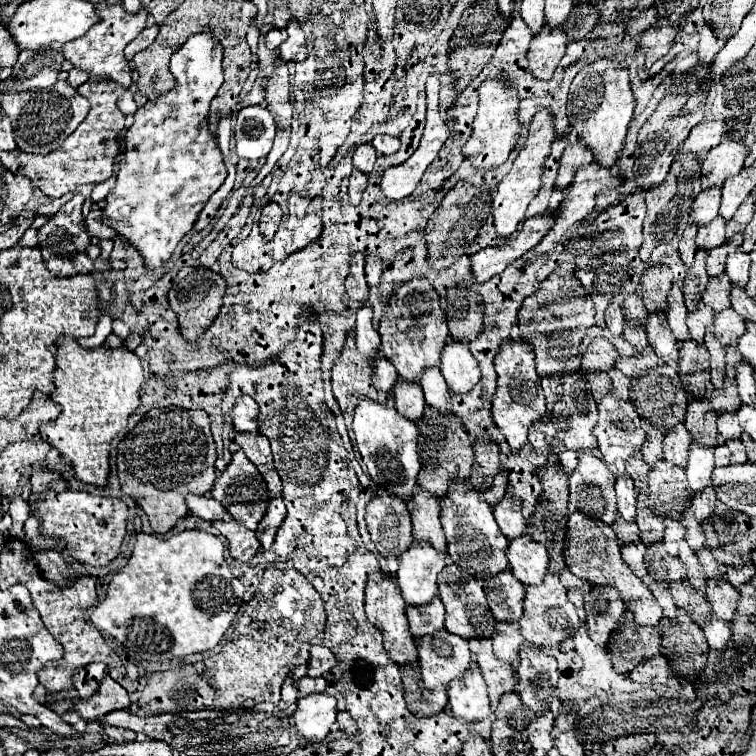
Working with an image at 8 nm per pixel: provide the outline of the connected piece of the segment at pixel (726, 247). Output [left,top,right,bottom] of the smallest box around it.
[706,233,743,277]

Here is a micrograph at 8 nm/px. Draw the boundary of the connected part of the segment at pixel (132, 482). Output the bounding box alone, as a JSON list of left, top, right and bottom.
[116,409,216,533]

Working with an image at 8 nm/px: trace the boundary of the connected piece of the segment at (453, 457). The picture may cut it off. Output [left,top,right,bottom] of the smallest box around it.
[416,407,474,499]

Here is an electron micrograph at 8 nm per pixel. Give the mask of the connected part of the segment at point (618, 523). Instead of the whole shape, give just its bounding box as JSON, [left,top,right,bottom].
[612,513,638,543]

